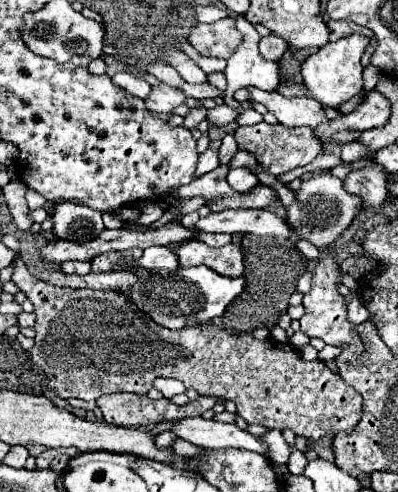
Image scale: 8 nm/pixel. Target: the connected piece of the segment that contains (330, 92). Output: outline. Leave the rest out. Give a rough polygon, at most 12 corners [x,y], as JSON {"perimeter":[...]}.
{"perimeter":[[367,36],[329,42],[301,64],[311,94],[335,108],[363,92]]}

